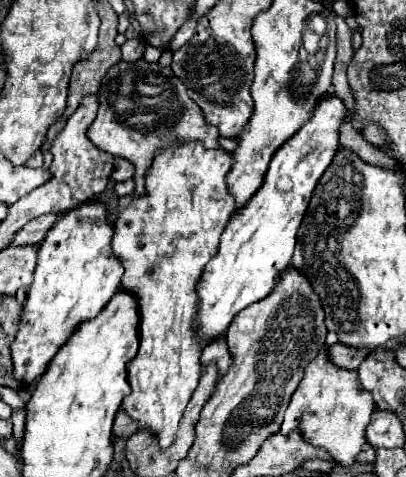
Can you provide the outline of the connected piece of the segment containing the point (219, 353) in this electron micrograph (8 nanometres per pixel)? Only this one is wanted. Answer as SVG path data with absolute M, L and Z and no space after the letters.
M216 339L216 341L208 343L208 345L202 349L202 365L208 365L210 361L216 361L216 363L218 363L220 377L222 377L224 371L230 367L232 355L230 355L228 345L224 343L224 339Z

